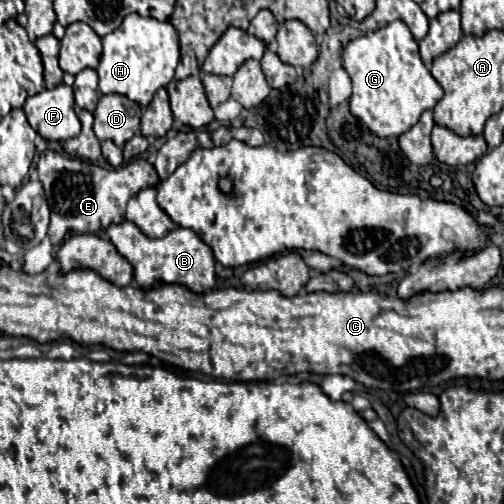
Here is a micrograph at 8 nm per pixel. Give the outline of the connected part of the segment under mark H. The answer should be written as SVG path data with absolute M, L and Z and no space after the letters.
M130 14L124 18L122 26L102 38L104 52L98 72L98 92L100 94L124 94L138 102L142 108L152 102L158 88L168 86L174 80L174 70L180 58L178 34L170 22L160 22L156 18L142 18Z

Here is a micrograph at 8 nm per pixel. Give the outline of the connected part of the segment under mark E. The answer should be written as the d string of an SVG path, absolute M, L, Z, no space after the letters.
M44 150L38 160L38 176L46 190L46 200L50 206L50 228L48 238L54 246L64 242L68 232L92 232L98 234L112 224L124 222L126 204L140 190L156 186L160 182L152 164L142 158L128 162L126 166L106 170L98 164L80 158L68 158L54 150Z

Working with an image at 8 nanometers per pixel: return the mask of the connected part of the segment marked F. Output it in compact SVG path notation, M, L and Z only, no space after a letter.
M60 84L54 90L28 96L24 112L30 126L46 140L64 142L80 134L82 124L74 112L72 86Z

